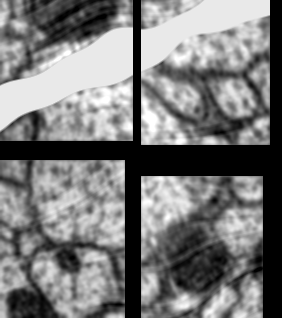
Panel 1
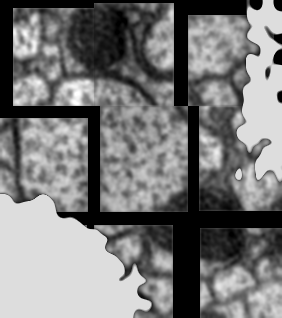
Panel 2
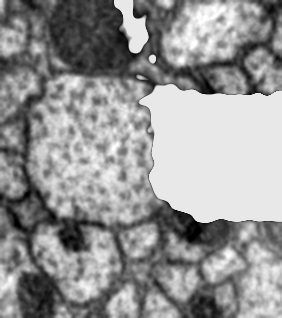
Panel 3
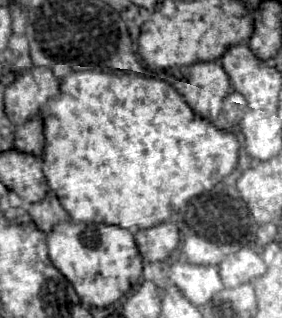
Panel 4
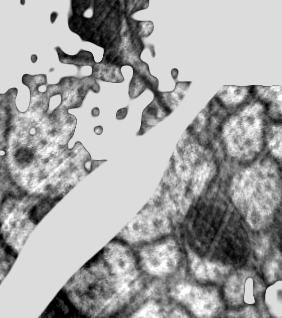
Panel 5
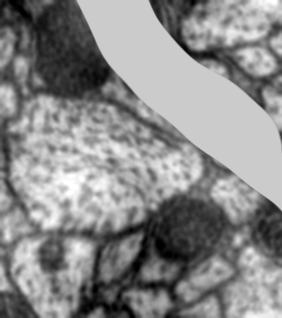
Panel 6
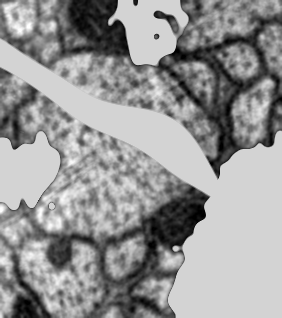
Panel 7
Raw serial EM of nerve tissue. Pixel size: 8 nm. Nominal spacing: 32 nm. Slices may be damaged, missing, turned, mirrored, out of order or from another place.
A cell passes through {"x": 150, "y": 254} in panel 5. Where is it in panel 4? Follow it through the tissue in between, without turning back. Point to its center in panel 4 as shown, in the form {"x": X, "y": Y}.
{"x": 156, "y": 244}

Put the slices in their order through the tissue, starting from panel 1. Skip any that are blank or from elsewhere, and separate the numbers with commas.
1, 6, 3, 4, 2, 7, 5

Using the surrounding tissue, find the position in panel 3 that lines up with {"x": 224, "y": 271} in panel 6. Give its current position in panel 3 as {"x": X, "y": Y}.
{"x": 237, "y": 261}

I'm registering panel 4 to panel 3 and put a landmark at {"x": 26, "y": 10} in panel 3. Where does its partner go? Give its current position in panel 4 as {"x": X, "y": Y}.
{"x": 7, "y": 8}

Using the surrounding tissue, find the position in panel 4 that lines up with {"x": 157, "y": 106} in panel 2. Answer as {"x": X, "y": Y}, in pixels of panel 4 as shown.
{"x": 170, "y": 109}

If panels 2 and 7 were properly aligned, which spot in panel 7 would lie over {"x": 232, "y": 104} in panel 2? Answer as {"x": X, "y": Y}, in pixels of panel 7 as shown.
{"x": 254, "y": 68}

